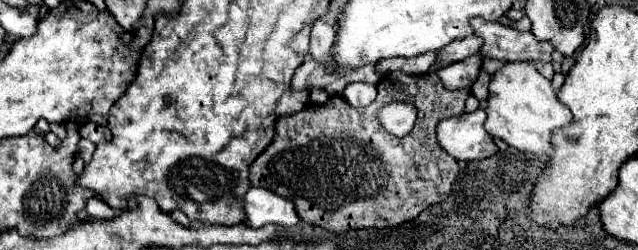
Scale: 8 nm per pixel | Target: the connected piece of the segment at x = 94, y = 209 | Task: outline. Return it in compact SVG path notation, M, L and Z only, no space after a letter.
M92 197L92 199L88 201L86 211L90 213L90 217L102 219L102 221L110 221L110 219L116 217L116 211L114 211L112 207L108 207L108 205L106 205L102 199L98 199L98 197Z

